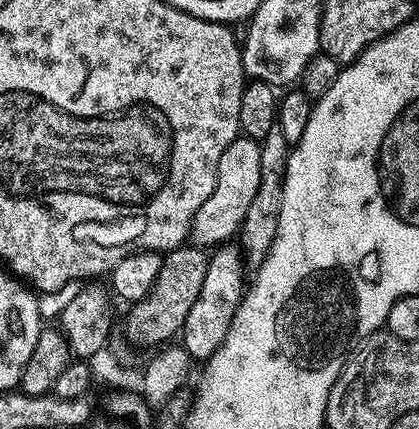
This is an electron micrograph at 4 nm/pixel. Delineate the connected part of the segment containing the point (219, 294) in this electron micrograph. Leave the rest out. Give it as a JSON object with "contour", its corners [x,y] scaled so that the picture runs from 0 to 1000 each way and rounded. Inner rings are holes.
{"contour":[[[539,566],[511,578],[494,613],[494,643],[484,650],[475,697],[465,697],[456,725],[446,725],[442,762],[427,779],[430,802],[463,844],[496,841],[499,830],[532,800],[532,790],[542,790],[542,772],[551,762],[561,725],[575,711],[575,646],[580,648],[580,625],[568,573]]]}

